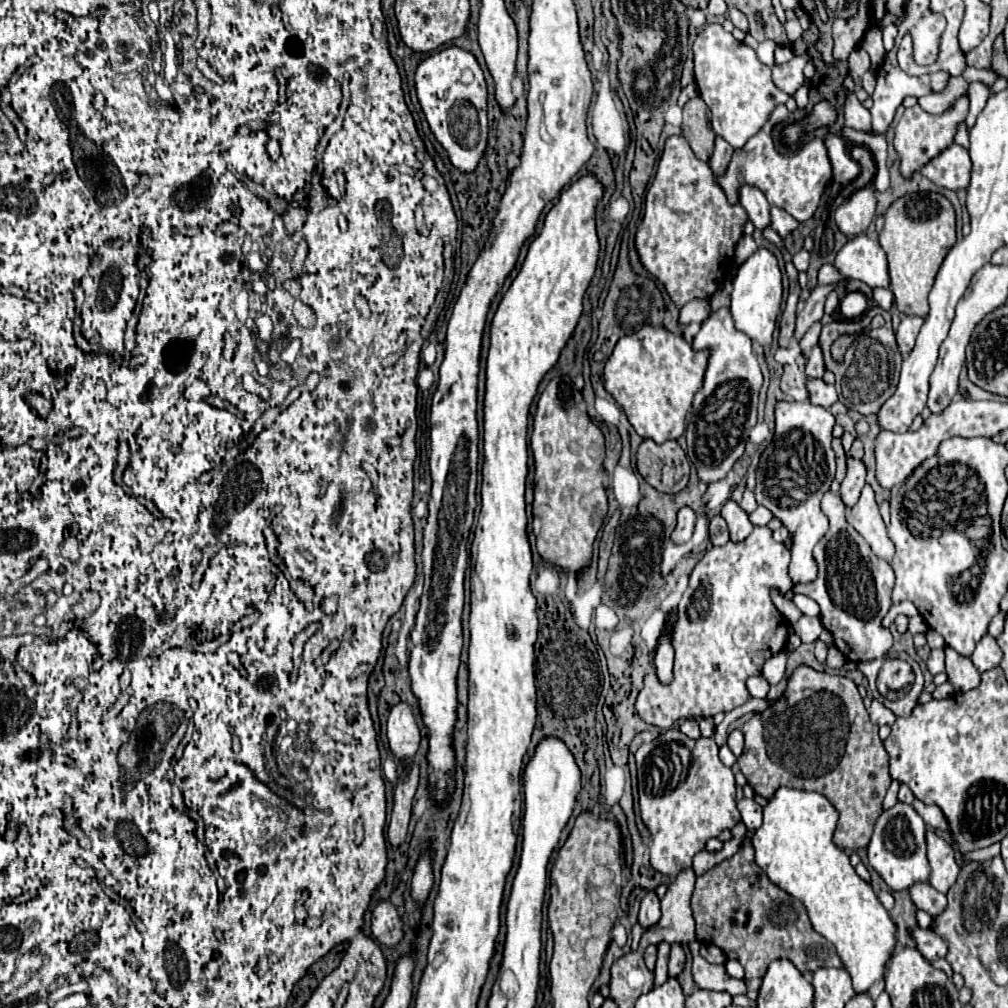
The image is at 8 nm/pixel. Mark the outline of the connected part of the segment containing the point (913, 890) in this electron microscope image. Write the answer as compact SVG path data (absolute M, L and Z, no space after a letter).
M928 881L914 883L914 887L910 887L910 899L918 909L928 911L930 915L938 915L946 907L946 895L930 887Z

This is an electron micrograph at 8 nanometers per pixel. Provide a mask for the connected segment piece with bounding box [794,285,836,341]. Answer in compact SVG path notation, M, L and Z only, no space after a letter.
M818 285L818 287L810 293L810 297L808 297L804 309L802 309L802 313L796 317L796 331L794 331L794 339L796 339L796 341L800 341L800 339L804 337L804 333L810 329L810 325L812 325L814 321L820 321L820 317L822 317L822 313L824 313L826 295L828 295L832 289L836 289L836 287L834 287L834 285L826 285L826 287Z

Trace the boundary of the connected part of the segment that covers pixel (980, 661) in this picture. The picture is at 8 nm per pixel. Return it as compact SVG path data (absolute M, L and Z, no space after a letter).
M984 635L978 641L978 645L976 645L976 649L974 649L974 653L972 653L970 659L972 659L974 667L980 673L984 673L984 671L994 669L994 667L1000 665L1002 651L1000 651L1000 647L998 647L998 643L996 643L996 639L992 635Z

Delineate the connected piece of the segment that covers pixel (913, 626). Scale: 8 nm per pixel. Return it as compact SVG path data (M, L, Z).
M920 613L914 617L908 617L908 630L912 635L916 635L918 633L925 633L928 629L927 623L924 621L923 617Z

